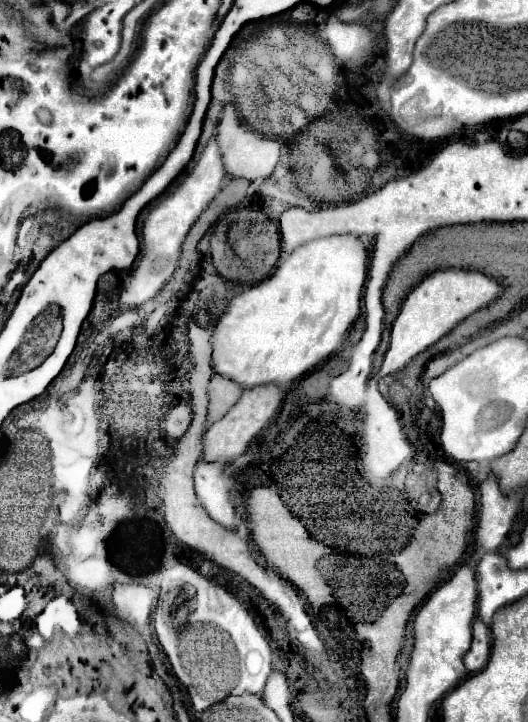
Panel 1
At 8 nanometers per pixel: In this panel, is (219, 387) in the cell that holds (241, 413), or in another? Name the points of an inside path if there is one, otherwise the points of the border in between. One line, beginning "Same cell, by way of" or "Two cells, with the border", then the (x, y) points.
Two cells, with the border (224, 416), (242, 397), (243, 389)

